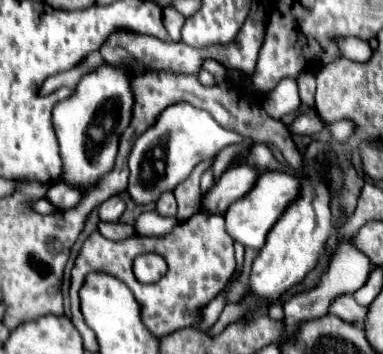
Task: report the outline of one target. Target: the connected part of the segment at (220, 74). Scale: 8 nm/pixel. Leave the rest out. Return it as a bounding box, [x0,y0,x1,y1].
[204,59,227,85]

